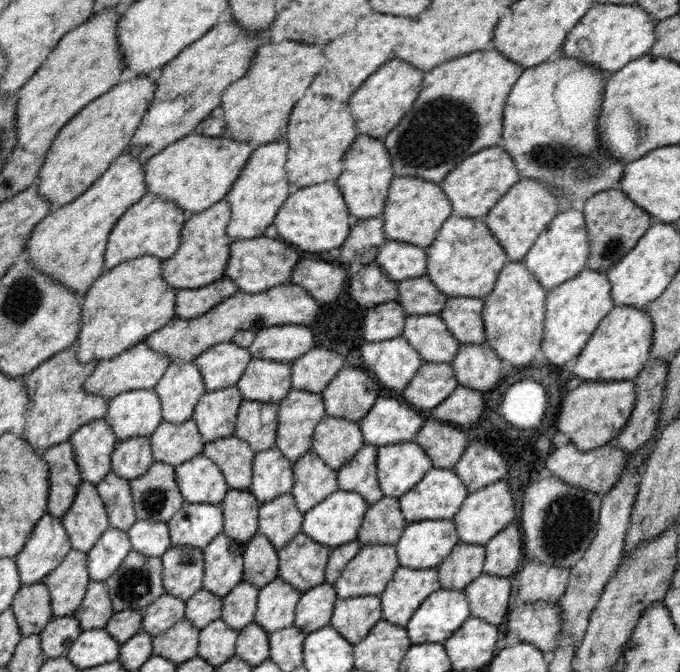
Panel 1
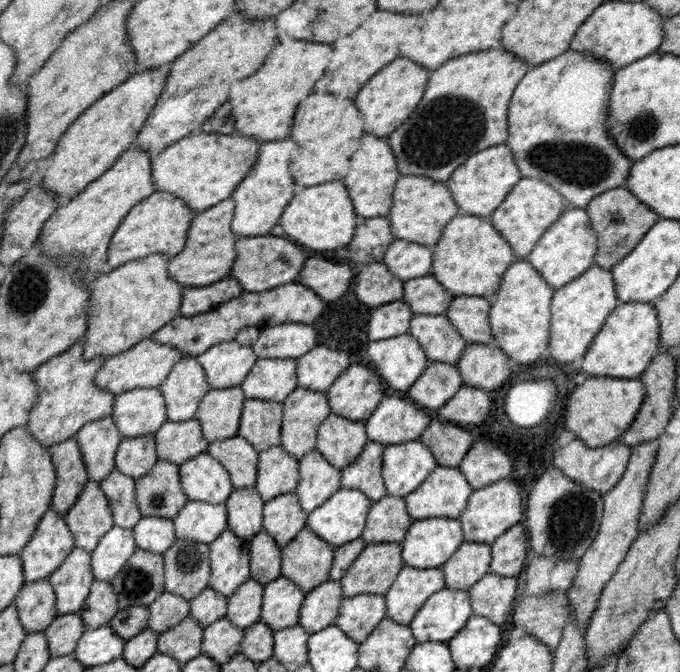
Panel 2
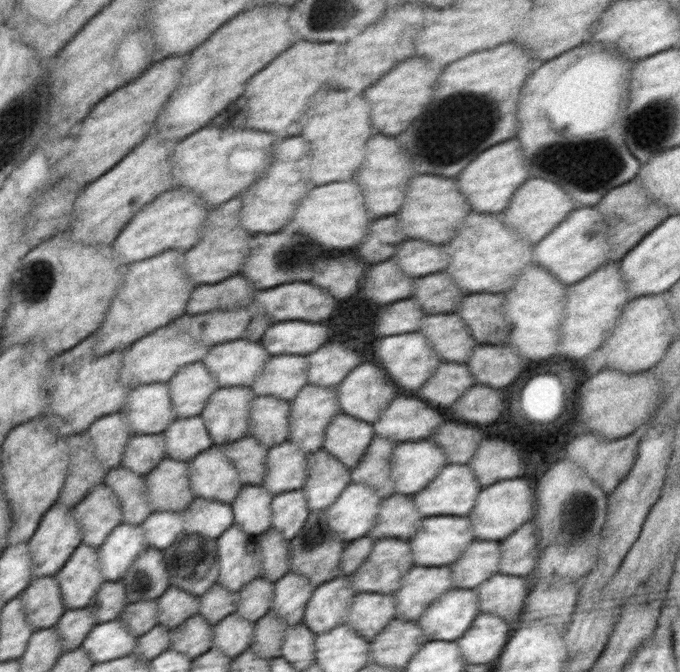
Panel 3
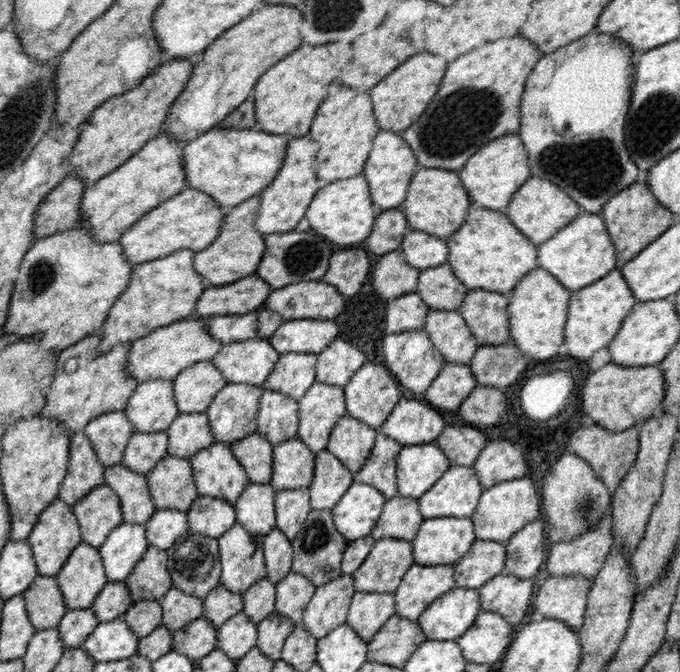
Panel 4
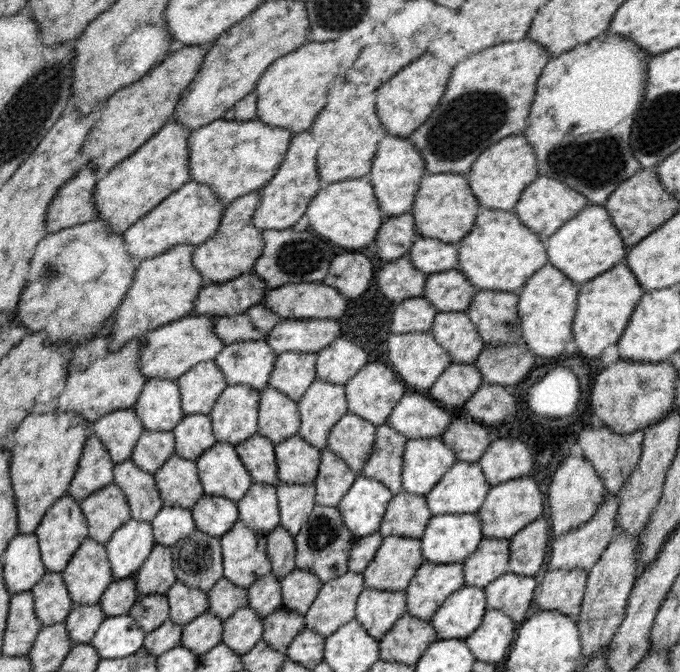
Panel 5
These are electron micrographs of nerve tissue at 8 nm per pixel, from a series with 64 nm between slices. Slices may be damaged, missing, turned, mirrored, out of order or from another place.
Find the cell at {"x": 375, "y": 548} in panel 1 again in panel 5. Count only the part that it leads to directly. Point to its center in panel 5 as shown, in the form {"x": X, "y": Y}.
{"x": 398, "y": 560}

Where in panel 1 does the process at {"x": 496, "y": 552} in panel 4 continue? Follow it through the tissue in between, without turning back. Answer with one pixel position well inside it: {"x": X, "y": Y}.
{"x": 460, "y": 568}

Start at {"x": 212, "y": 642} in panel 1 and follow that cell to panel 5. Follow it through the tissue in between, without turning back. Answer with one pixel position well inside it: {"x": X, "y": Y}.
{"x": 243, "y": 630}

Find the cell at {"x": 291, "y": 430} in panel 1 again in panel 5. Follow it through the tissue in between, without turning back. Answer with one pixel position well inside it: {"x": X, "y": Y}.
{"x": 325, "y": 403}

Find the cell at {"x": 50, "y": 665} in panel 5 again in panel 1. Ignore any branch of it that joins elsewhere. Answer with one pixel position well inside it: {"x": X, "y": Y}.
{"x": 28, "y": 660}

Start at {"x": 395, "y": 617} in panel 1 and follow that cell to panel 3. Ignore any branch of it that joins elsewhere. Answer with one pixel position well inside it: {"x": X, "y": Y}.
{"x": 423, "y": 584}

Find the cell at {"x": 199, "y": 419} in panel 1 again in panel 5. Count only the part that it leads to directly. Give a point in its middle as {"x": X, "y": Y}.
{"x": 236, "y": 417}

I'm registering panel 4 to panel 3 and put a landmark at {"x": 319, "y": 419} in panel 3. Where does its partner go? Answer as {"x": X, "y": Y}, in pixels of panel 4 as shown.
{"x": 322, "y": 420}

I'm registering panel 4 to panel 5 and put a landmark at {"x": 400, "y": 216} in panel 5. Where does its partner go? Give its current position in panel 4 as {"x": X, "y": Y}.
{"x": 399, "y": 209}

